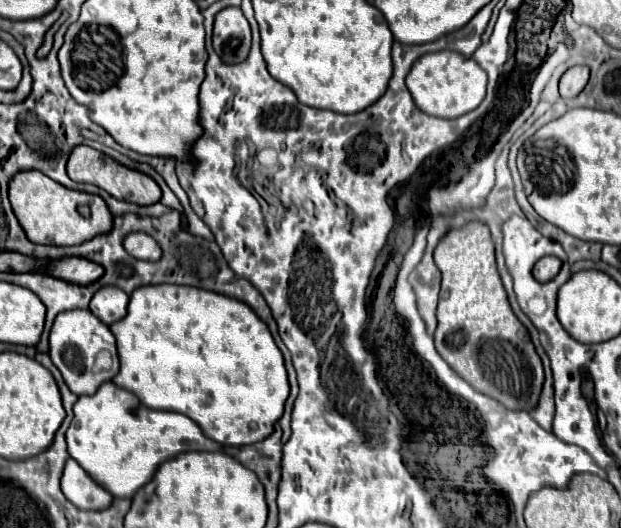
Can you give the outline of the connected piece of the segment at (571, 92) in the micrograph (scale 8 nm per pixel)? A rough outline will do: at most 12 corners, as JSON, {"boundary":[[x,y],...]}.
{"boundary":[[571,67],[559,83],[561,97],[577,97],[587,85],[589,69]]}

